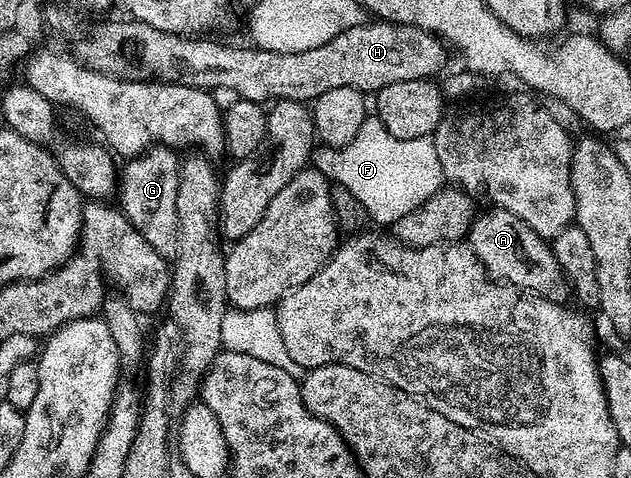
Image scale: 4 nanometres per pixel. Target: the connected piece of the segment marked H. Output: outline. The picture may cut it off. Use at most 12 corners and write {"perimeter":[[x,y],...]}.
{"perimeter":[[367,20],[303,52],[143,26],[149,79],[307,102],[430,79],[428,30]]}

